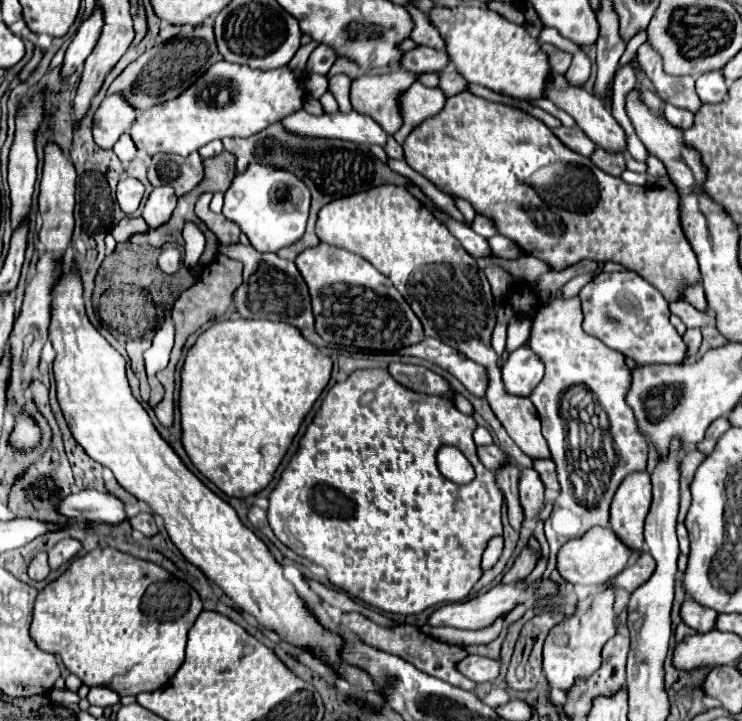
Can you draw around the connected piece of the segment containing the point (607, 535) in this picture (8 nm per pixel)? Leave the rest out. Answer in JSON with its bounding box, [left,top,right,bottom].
[556,528,636,586]

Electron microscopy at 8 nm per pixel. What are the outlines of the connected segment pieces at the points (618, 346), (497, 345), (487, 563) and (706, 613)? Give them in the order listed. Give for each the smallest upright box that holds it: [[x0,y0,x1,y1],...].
[[580,272,686,364],[491,334,506,369],[482,536,504,570],[680,600,718,632]]

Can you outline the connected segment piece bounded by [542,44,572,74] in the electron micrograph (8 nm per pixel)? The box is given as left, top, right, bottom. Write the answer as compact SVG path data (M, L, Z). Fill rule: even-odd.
M542 44L542 50L550 56L550 68L552 68L554 72L564 74L564 72L568 70L570 60L572 60L572 56L570 56L568 52L564 52L564 50L556 48L554 44Z

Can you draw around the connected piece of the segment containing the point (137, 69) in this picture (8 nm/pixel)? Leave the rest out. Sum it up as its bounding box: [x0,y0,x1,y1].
[108,30,214,110]

